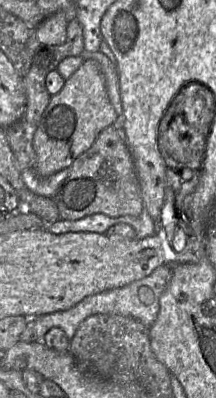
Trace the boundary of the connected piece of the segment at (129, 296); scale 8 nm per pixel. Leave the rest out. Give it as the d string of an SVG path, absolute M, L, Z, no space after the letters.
M163 264L157 267L151 274L140 280L136 280L123 287L88 296L66 311L45 314L29 319L34 320L35 323L37 333L36 342L43 344L44 337L51 328L62 330L70 342L82 321L95 314L117 314L132 317L140 321L149 329L157 318L160 308L160 296L166 289L171 278L171 267L172 266L170 265Z

